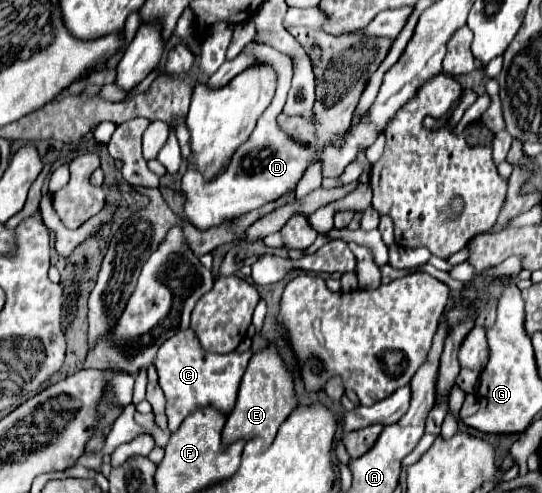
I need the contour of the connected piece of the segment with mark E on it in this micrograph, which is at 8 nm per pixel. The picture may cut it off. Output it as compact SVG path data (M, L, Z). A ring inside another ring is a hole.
M266 348L250 358L248 370L242 378L238 400L234 410L228 414L226 426L222 430L222 444L228 446L238 440L260 438L264 448L268 448L280 428L280 424L288 418L288 414L296 408L294 384L290 372L284 368L278 352L274 348Z

